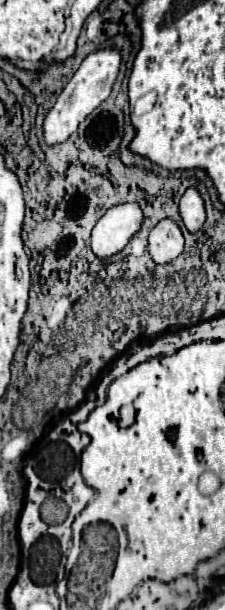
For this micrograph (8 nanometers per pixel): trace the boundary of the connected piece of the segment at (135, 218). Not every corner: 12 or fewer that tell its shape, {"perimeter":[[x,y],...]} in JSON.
{"perimeter":[[138,204],[112,206],[92,230],[100,262],[124,250],[142,226]]}

